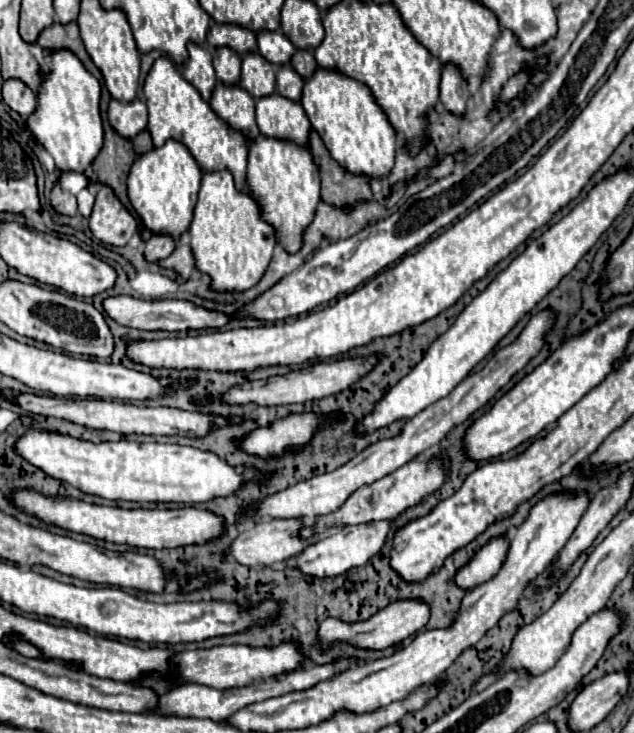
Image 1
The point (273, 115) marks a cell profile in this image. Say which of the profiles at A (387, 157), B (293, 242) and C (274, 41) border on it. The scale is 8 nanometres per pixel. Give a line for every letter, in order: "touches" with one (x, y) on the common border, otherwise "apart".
A: touches (306, 115)
B: touches (284, 140)
C: apart

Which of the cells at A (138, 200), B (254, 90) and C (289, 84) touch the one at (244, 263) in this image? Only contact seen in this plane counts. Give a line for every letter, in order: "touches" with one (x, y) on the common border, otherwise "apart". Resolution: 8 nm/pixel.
A: touches (196, 201)
B: apart
C: apart

